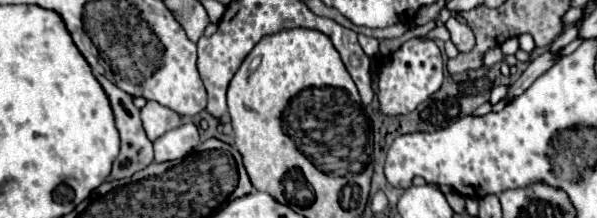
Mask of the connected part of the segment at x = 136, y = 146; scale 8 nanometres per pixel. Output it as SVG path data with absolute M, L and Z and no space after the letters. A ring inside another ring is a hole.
M95 75L95 79L101 83L103 91L107 93L109 97L109 103L111 103L111 109L115 113L115 125L117 125L117 131L121 135L121 151L113 163L113 169L111 169L111 179L125 179L125 177L131 177L135 175L137 171L145 169L147 165L153 163L153 145L151 141L147 139L145 131L143 131L143 125L141 125L141 119L139 119L139 109L133 105L133 97L125 91L121 91L119 87L115 87L111 81L107 81L105 77L99 77Z

